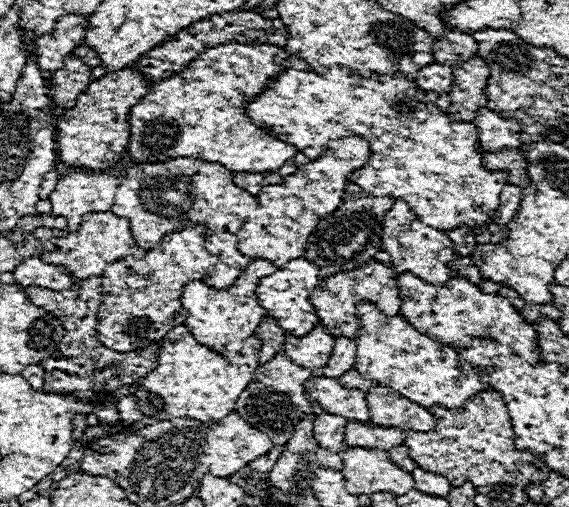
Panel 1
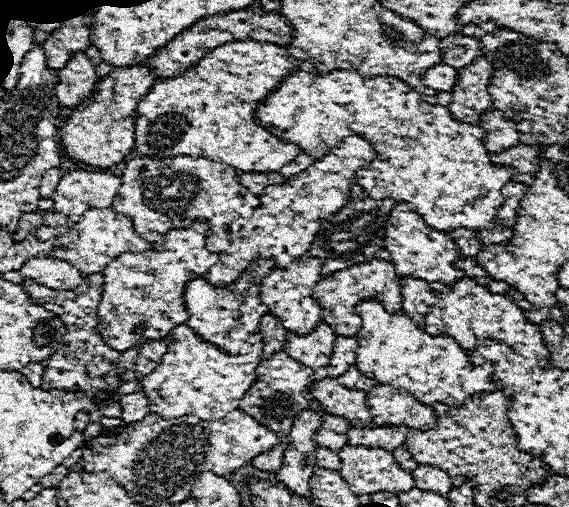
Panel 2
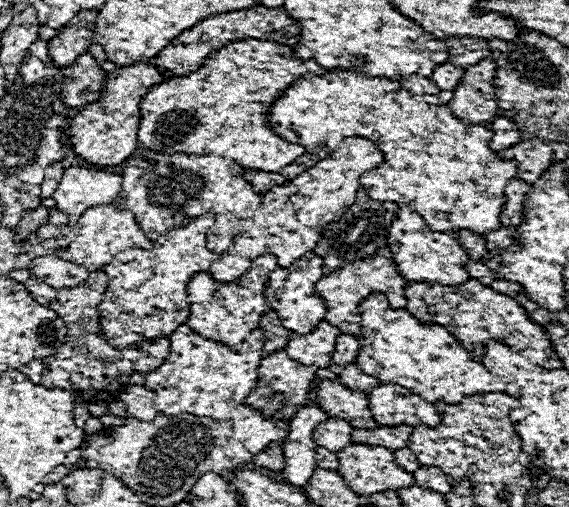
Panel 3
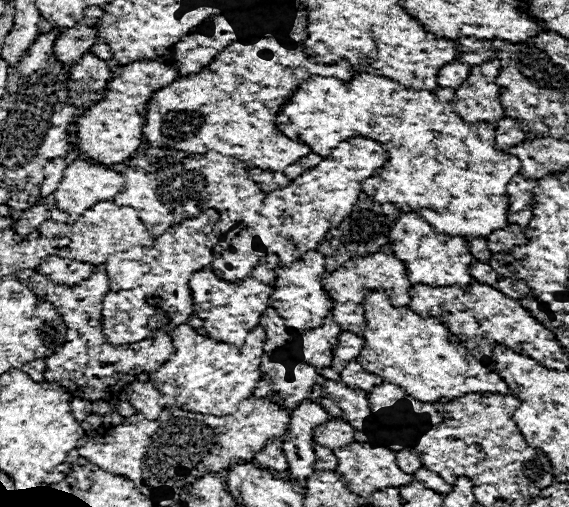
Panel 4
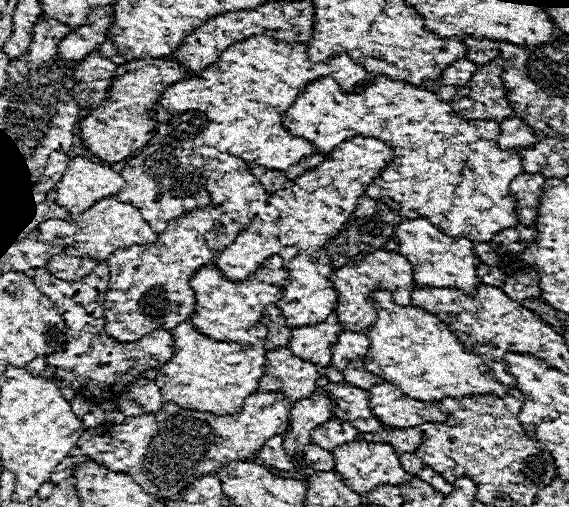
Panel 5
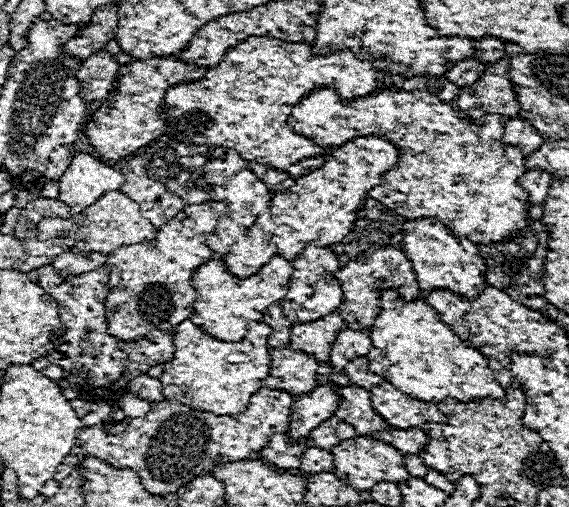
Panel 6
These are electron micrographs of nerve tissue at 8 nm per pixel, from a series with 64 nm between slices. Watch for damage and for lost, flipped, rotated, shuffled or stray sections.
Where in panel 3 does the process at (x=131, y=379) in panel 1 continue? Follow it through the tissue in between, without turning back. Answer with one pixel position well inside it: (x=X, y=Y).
(x=86, y=363)

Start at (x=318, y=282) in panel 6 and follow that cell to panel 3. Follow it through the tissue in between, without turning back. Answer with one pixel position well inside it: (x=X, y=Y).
(x=292, y=291)

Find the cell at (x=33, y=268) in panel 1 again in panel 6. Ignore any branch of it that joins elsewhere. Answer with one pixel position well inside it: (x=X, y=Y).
(x=69, y=263)

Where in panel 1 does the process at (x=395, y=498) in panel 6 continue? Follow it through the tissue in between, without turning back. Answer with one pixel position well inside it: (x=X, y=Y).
(x=385, y=503)

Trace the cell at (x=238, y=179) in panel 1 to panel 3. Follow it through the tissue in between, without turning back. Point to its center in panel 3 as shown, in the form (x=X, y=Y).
(x=263, y=182)

